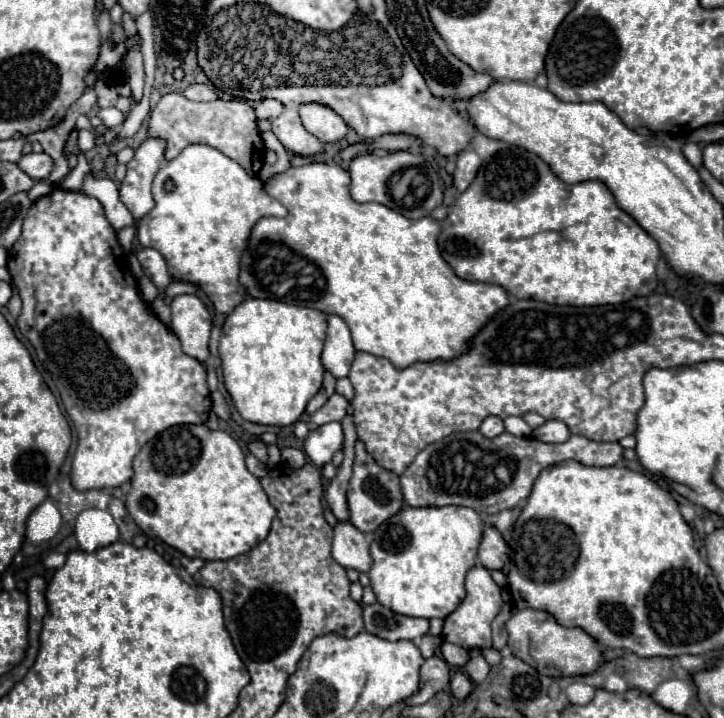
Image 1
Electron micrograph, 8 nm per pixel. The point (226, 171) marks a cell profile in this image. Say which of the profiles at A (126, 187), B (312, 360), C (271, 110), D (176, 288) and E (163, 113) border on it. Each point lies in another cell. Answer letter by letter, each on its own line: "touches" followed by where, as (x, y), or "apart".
A: touches (151, 193)
B: touches (237, 305)
C: apart
D: touches (186, 281)
E: touches (217, 150)

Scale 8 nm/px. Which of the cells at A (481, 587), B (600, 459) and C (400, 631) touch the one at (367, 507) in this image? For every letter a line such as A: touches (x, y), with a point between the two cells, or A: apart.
A: apart
B: touches (401, 490)
C: apart

